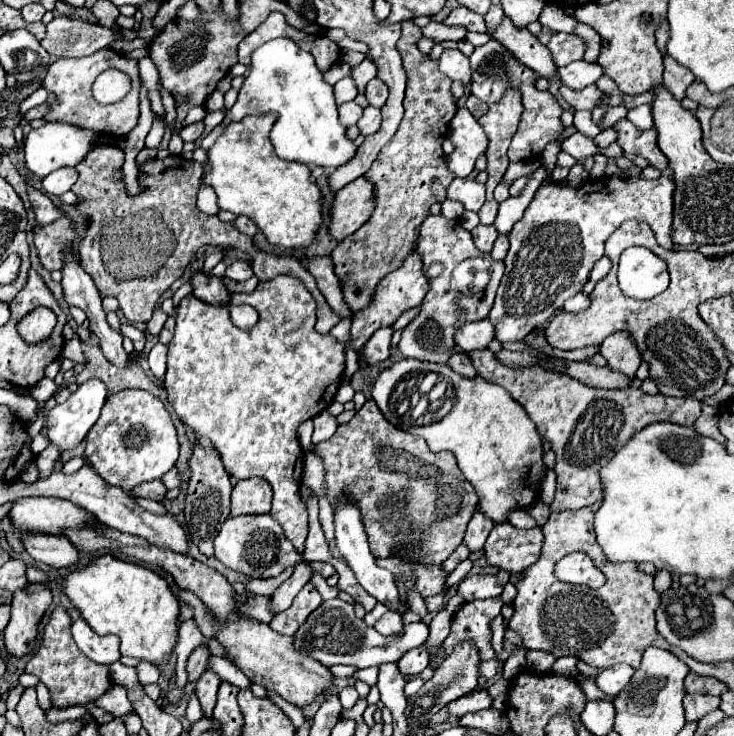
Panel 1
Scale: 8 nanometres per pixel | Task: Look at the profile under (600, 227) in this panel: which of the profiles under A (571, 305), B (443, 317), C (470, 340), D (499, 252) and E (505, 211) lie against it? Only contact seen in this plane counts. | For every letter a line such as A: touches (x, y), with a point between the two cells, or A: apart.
A: touches (571, 297)
B: touches (497, 288)
C: touches (494, 324)
D: touches (509, 247)
E: touches (524, 209)

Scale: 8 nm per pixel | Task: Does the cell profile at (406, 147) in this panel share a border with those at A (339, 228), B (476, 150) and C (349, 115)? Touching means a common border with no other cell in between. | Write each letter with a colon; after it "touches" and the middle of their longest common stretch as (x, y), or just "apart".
A: touches (372, 209)
B: touches (450, 121)
C: apart

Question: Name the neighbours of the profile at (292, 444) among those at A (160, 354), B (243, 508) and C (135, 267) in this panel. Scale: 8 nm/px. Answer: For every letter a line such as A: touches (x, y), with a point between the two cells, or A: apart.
A: touches (165, 362)
B: touches (270, 486)
C: touches (308, 292)

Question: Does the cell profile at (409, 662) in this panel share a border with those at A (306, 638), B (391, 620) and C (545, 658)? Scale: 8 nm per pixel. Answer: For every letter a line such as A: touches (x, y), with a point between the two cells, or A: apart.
A: touches (408, 651)
B: apart
C: apart

